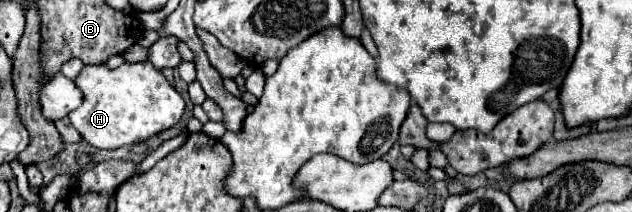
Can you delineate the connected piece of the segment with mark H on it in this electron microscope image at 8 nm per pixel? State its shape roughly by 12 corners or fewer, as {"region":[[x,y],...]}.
{"region":[[149,62],[85,66],[69,114],[95,148],[177,126],[183,96]]}

